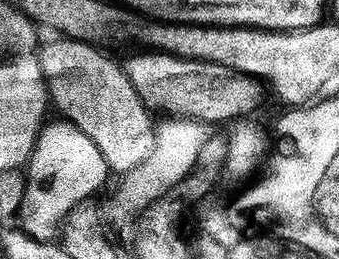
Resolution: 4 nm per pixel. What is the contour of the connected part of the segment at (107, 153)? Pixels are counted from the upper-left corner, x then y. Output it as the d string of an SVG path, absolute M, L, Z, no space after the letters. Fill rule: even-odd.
M57 40L40 51L40 64L45 73L45 85L49 87L49 96L54 107L62 110L64 117L86 134L103 152L103 160L107 160L110 171L114 175L124 176L131 173L149 156L156 144L155 118L139 92L132 86L126 74L126 67L120 62L112 62L105 54L100 54L96 45L82 41Z

